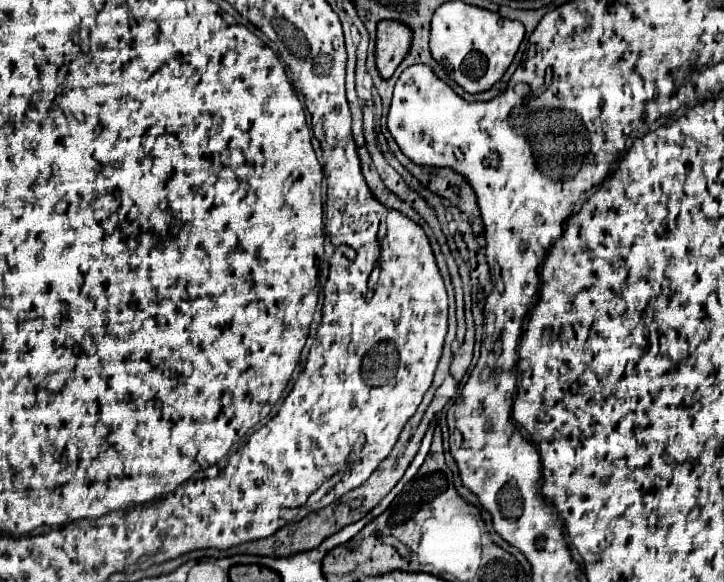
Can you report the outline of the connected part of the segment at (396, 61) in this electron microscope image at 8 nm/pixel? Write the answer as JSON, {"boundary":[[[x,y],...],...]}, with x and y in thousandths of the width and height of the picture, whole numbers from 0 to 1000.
{"boundary":[[[525,40],[519,67],[519,119],[528,136],[539,136],[569,77],[569,53],[555,40]]]}

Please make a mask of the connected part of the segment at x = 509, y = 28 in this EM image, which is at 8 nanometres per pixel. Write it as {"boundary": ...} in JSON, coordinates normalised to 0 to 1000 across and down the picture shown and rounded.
{"boundary":[[[627,2],[605,12],[597,29],[594,88],[597,98],[616,119],[622,136],[627,136],[646,160],[666,160],[693,136],[721,67],[724,43],[718,36],[704,36],[688,22]]]}

